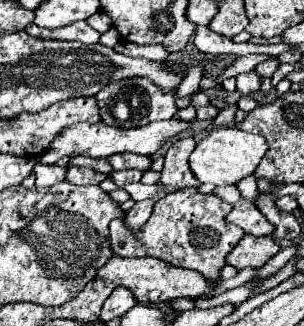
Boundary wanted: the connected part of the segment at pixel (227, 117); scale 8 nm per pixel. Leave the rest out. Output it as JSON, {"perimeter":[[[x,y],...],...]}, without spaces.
{"perimeter":[[[232,104],[228,108],[223,109],[213,120],[213,126],[225,126],[235,120],[237,104]]]}

